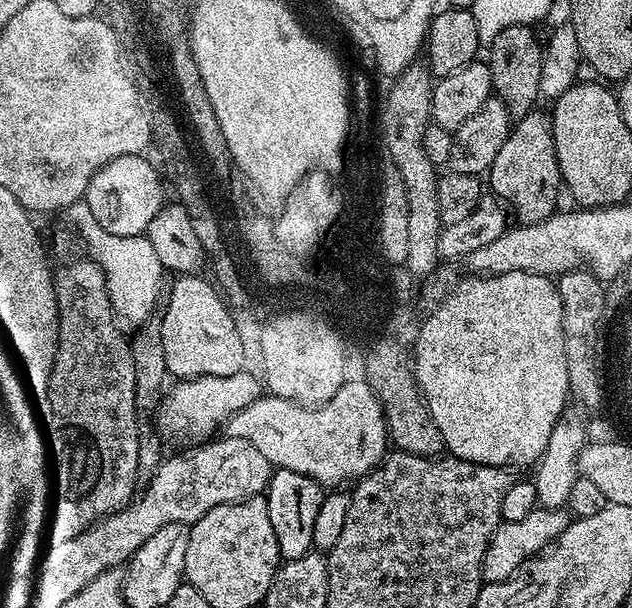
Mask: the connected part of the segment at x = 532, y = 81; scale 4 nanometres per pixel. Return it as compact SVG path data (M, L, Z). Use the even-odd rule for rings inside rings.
M513 25L509 29L501 29L497 37L489 44L491 59L491 86L494 94L505 101L512 120L524 119L536 110L535 103L541 99L541 67L544 59L544 44L539 44L535 36L536 28L531 25Z

